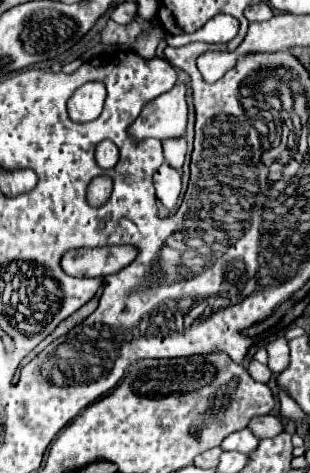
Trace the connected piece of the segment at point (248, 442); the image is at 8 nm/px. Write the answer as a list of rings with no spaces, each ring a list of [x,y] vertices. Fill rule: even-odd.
[[[237,430],[235,434],[229,434],[227,438],[223,438],[223,442],[219,444],[221,450],[237,450],[237,452],[243,452],[243,454],[249,454],[255,450],[255,446],[259,444],[259,440],[247,430]]]

